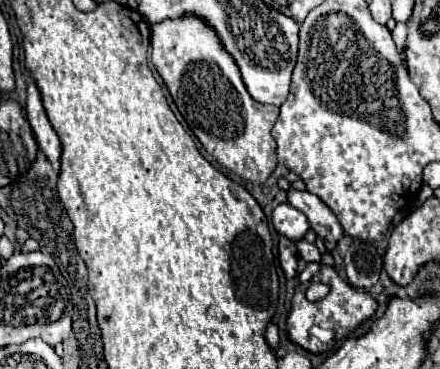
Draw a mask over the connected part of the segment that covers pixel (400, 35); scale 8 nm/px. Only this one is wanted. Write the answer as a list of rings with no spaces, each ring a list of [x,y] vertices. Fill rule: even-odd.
[[[396,22],[394,30],[392,30],[392,38],[394,38],[394,42],[396,42],[398,50],[400,50],[400,52],[404,52],[404,42],[406,42],[406,26],[404,26],[402,22]]]

